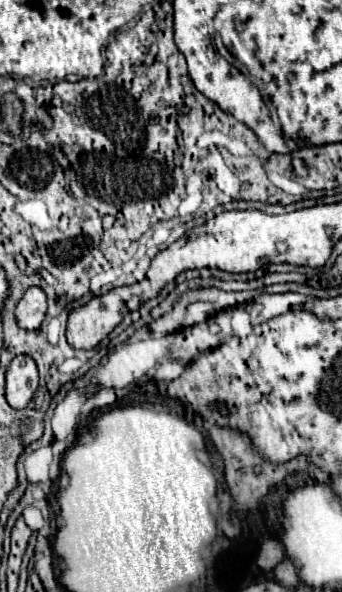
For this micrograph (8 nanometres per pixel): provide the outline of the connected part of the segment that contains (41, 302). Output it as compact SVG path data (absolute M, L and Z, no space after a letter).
M30 287L16 305L16 321L22 329L38 329L46 315L46 295L40 287Z

